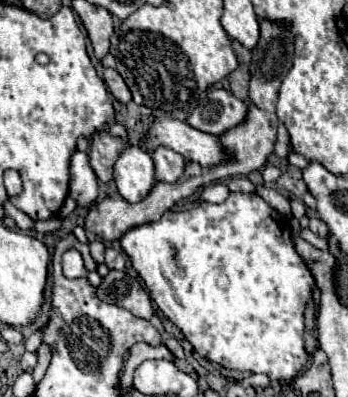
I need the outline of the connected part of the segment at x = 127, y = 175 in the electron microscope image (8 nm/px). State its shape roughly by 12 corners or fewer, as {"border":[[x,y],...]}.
{"border":[[125,146],[113,180],[127,202],[139,202],[155,184],[153,160]]}

